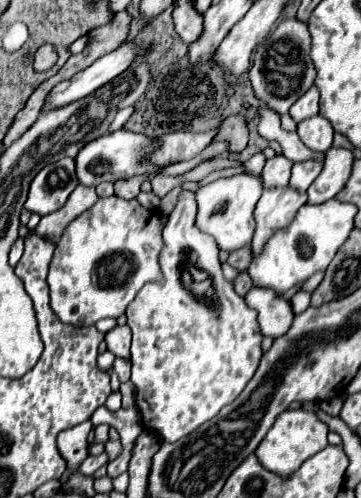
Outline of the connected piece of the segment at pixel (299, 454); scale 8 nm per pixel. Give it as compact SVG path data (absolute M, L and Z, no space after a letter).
M303 408L299 410L285 410L277 416L275 424L271 426L271 430L267 432L267 436L261 440L261 444L255 450L255 456L259 458L261 466L271 470L273 474L287 478L291 476L309 456L313 456L315 452L323 450L329 442L327 442L327 434L329 428L325 422L321 422L317 418L315 412L307 412Z

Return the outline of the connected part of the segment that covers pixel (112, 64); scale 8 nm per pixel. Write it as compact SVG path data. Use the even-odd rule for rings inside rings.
M121 44L111 54L101 56L85 70L77 72L73 78L57 84L43 104L43 112L49 112L53 108L61 108L63 104L71 104L75 100L81 100L83 96L89 96L103 84L111 82L115 76L119 76L123 70L129 68L133 58L139 54L139 50L131 44Z

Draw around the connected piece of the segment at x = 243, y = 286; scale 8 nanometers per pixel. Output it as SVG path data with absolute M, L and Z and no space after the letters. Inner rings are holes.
M243 272L243 274L239 274L239 278L235 278L235 290L241 294L241 296L245 296L251 288L253 288L253 280L251 280L251 276L247 274L247 272Z

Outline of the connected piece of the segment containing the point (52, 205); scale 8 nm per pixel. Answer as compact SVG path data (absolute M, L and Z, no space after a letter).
M73 158L47 164L31 182L25 208L39 216L59 210L77 186Z

